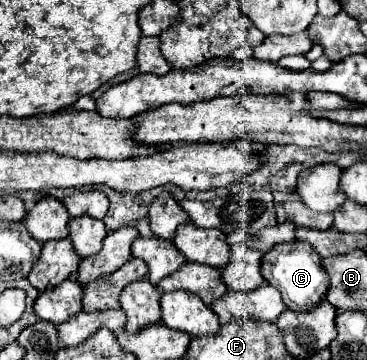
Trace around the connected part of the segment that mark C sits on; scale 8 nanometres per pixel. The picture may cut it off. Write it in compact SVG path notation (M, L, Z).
M288 242L278 244L262 258L262 276L268 284L276 286L284 298L284 304L294 312L308 312L318 306L328 290L328 274L322 266L322 258L308 242Z

